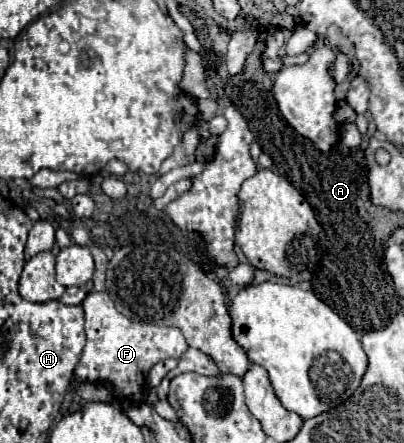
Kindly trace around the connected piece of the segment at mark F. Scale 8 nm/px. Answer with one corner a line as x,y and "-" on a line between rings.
91,292
81,304
85,310
87,344
75,368
75,380
105,384
111,382
119,400
143,400
147,388
147,372
165,358
181,358
189,348
181,330
171,326
155,326
133,322
123,316
107,292

